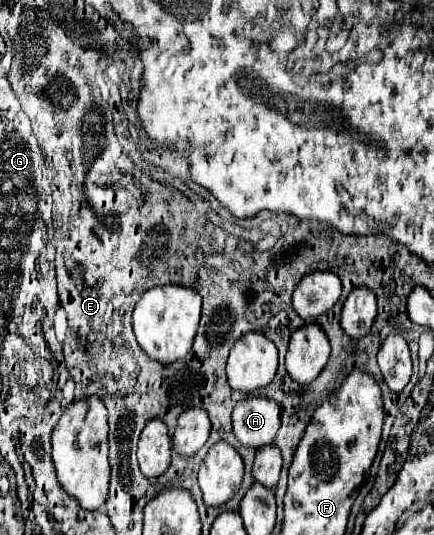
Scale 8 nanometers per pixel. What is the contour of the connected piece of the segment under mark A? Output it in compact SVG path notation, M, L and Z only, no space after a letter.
M260 396L240 400L232 412L232 426L236 438L244 446L260 448L272 444L280 428L280 414L276 414L276 402Z

